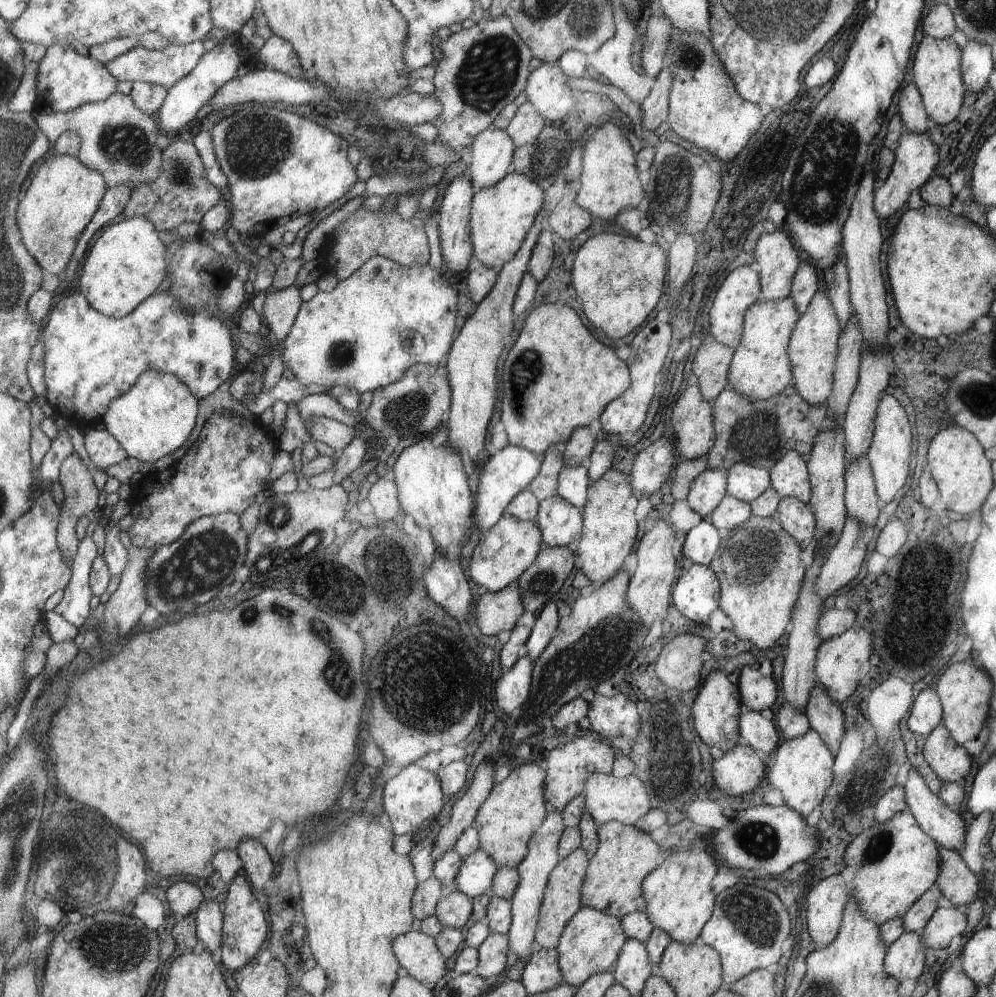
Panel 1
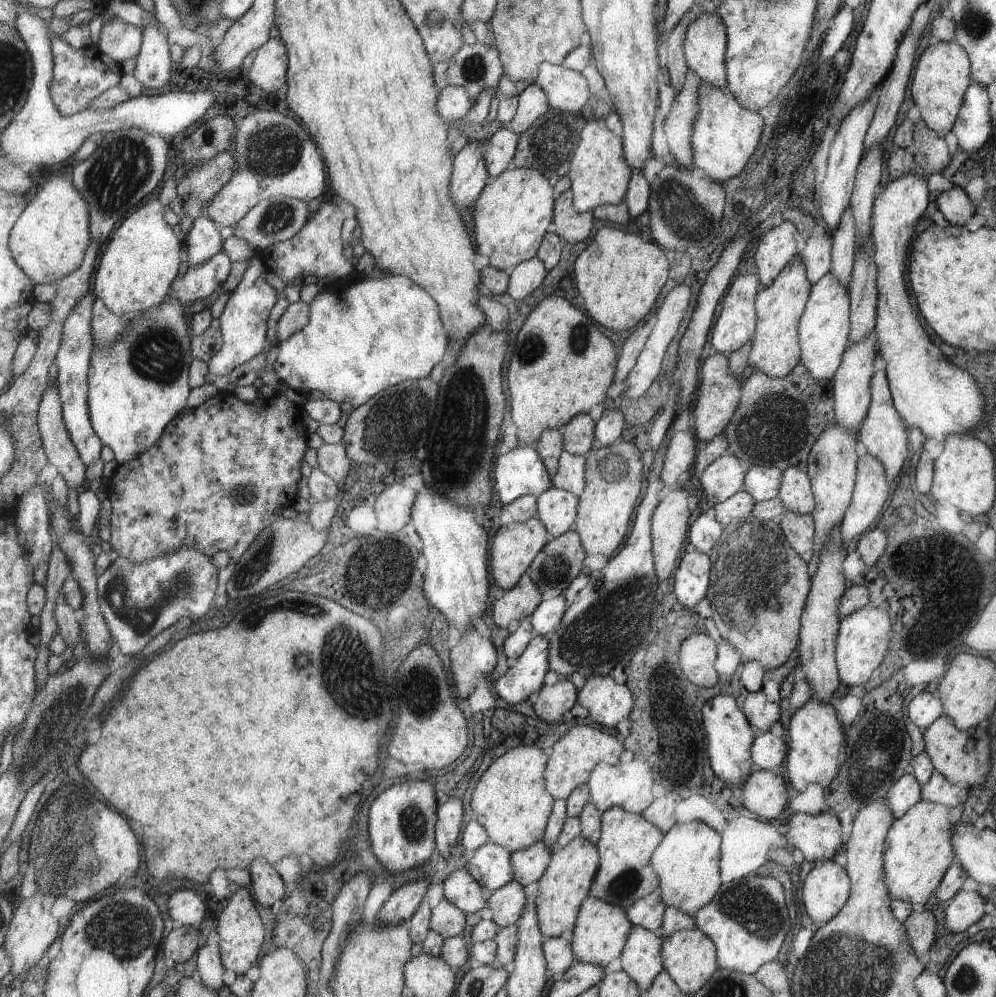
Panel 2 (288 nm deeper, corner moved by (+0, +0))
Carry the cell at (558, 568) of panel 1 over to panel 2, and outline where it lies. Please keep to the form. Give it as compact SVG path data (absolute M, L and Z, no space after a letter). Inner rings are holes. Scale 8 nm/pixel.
M571 530L545 546L533 562L529 576L535 580L545 600L553 600L561 596L579 574L587 574L583 568L585 558L587 550L583 546L583 538L579 532Z

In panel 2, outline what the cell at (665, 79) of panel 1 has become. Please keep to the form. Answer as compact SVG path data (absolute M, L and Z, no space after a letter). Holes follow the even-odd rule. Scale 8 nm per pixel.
M693 8L681 24L677 24L677 28L667 36L669 48L667 48L667 70L669 70L669 78L671 78L671 86L675 88L677 94L683 92L685 84L687 84L687 76L691 72L691 66L687 62L687 54L685 54L685 38L687 38L687 30L689 26L697 20L701 8Z

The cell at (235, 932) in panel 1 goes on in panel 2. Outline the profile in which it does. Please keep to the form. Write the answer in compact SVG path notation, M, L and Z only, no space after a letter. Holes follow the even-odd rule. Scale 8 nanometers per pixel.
M239 888L229 906L223 910L219 924L217 924L217 932L221 934L221 952L223 952L223 964L233 970L237 976L245 976L245 972L251 966L259 966L259 956L261 954L261 946L265 944L267 938L267 930L263 926L263 920L257 912L257 904L255 904L255 896L251 896L249 888Z

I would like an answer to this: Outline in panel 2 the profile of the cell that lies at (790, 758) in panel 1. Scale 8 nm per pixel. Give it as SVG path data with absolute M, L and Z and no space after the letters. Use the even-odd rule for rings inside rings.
M811 698L803 704L801 710L791 714L787 738L789 738L789 754L785 756L783 772L787 776L787 782L803 794L809 786L819 786L825 790L833 776L837 774L837 754L839 746L843 742L843 728L839 726L839 720L835 716L833 706L819 702L817 698Z

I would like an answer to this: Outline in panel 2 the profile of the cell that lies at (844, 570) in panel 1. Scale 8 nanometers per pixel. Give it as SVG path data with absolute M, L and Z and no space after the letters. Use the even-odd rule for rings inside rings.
M859 450L859 460L857 460L857 476L855 476L855 486L853 486L853 496L851 496L851 504L843 516L841 522L841 542L843 548L851 542L857 542L865 532L869 532L869 526L873 524L873 520L881 514L885 500L889 498L889 482L885 478L885 468L879 464L877 458L873 458L871 454Z

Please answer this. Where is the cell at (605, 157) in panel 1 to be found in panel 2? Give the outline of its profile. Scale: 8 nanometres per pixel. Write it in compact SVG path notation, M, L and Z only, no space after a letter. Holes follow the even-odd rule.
M589 120L589 124L583 130L583 142L579 144L579 150L573 158L573 166L569 172L571 178L571 188L575 194L575 208L579 212L595 212L599 220L607 220L613 224L629 224L633 228L633 216L627 202L629 196L629 186L633 182L633 172L629 168L629 160L625 158L623 152L623 140L615 136L605 120Z

